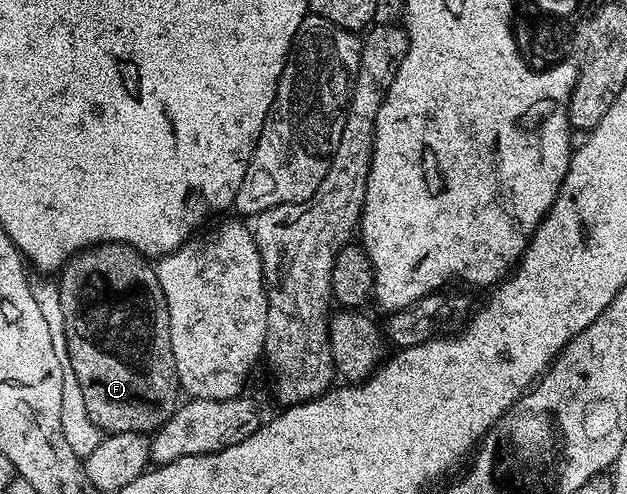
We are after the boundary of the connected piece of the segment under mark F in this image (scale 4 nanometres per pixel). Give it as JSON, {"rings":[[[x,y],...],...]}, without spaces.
{"rings":[[[107,241],[103,245],[93,245],[90,249],[83,249],[74,257],[67,260],[57,277],[61,307],[65,311],[65,339],[67,340],[67,357],[73,363],[73,371],[77,375],[77,383],[81,383],[81,395],[85,395],[85,411],[89,411],[89,419],[104,434],[113,433],[141,433],[154,434],[168,419],[173,416],[177,408],[175,393],[177,382],[175,379],[175,364],[173,363],[173,347],[169,335],[169,307],[165,303],[165,291],[161,291],[161,283],[155,274],[156,266],[143,254],[138,253],[131,245],[122,245]]]}

